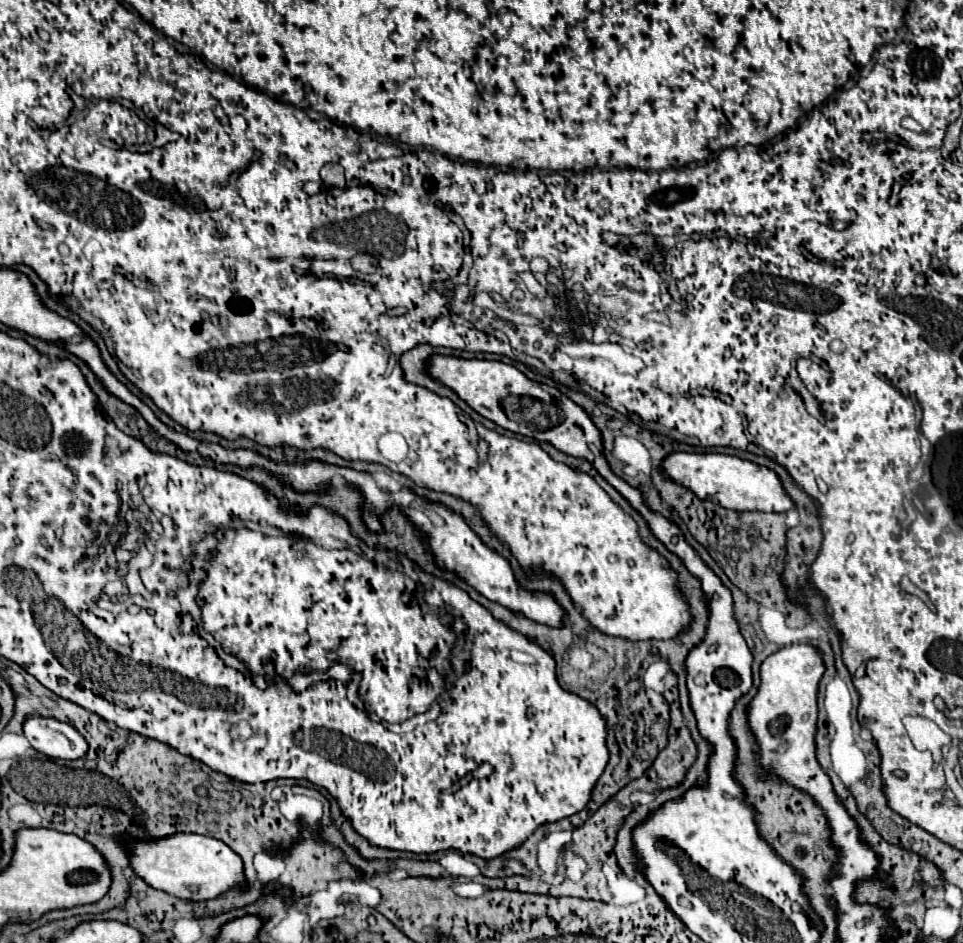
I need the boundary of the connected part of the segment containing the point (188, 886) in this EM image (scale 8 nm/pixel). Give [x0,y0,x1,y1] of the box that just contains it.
[126,833,244,901]

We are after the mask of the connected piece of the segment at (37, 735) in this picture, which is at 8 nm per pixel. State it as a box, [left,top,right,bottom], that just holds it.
[24,717,88,761]

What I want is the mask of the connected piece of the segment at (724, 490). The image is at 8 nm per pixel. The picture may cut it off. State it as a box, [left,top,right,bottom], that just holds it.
[662,453,796,513]

